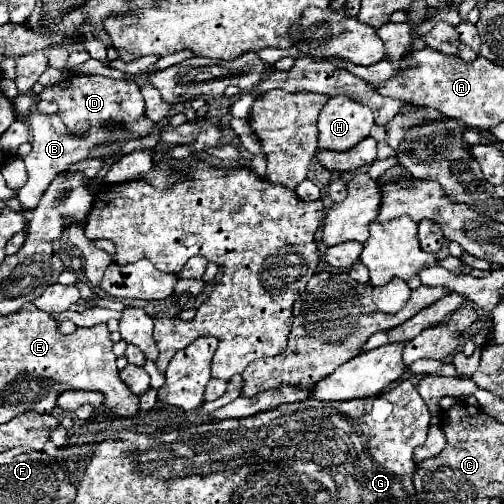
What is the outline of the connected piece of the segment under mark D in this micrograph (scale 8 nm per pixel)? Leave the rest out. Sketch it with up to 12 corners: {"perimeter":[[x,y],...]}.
{"perimeter":[[69,75],[39,100],[73,135],[145,117],[139,85]]}

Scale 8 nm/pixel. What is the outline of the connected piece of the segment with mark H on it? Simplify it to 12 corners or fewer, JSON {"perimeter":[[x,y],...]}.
{"perimeter":[[345,95],[319,113],[319,151],[347,151],[373,127],[369,107]]}

